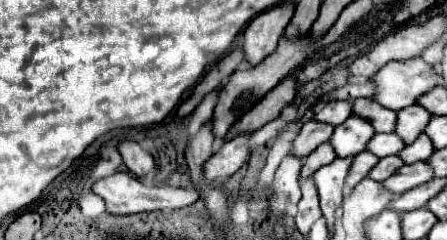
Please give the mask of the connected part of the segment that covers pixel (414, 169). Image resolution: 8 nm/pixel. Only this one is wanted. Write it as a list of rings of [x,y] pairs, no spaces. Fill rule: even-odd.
[[[415,162],[403,166],[401,170],[397,170],[397,174],[389,176],[381,184],[393,194],[403,194],[427,180],[431,180],[431,168],[427,166],[427,162]]]

